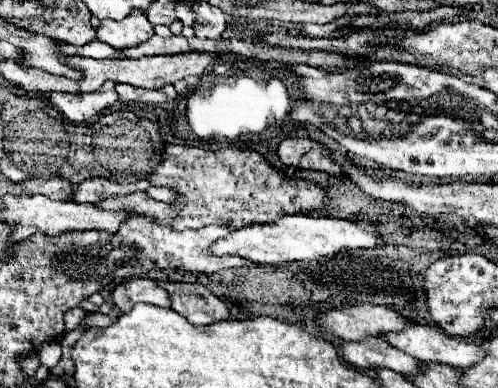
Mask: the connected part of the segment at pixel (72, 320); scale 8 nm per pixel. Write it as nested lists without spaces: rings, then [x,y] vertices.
[[[71,308],[71,310],[65,314],[65,332],[73,330],[83,318],[85,318],[85,310],[83,310],[83,308]]]

